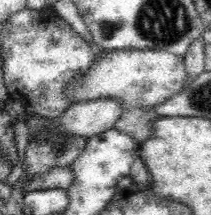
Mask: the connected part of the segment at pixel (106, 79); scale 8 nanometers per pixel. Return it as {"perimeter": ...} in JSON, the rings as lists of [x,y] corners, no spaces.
{"perimeter":[[[154,49],[105,50],[94,58],[94,62],[81,75],[75,75],[63,87],[63,95],[68,105],[102,99],[116,100],[122,112],[114,123],[115,129],[141,143],[155,133],[155,123],[160,118],[157,107],[186,86],[187,67],[183,57]]]}

